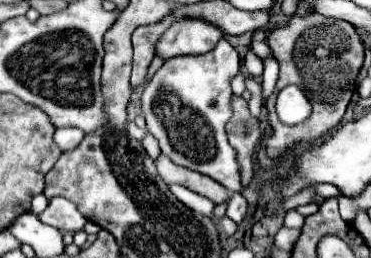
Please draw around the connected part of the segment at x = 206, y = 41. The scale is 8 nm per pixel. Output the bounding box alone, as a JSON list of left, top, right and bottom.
[155,19,223,59]

